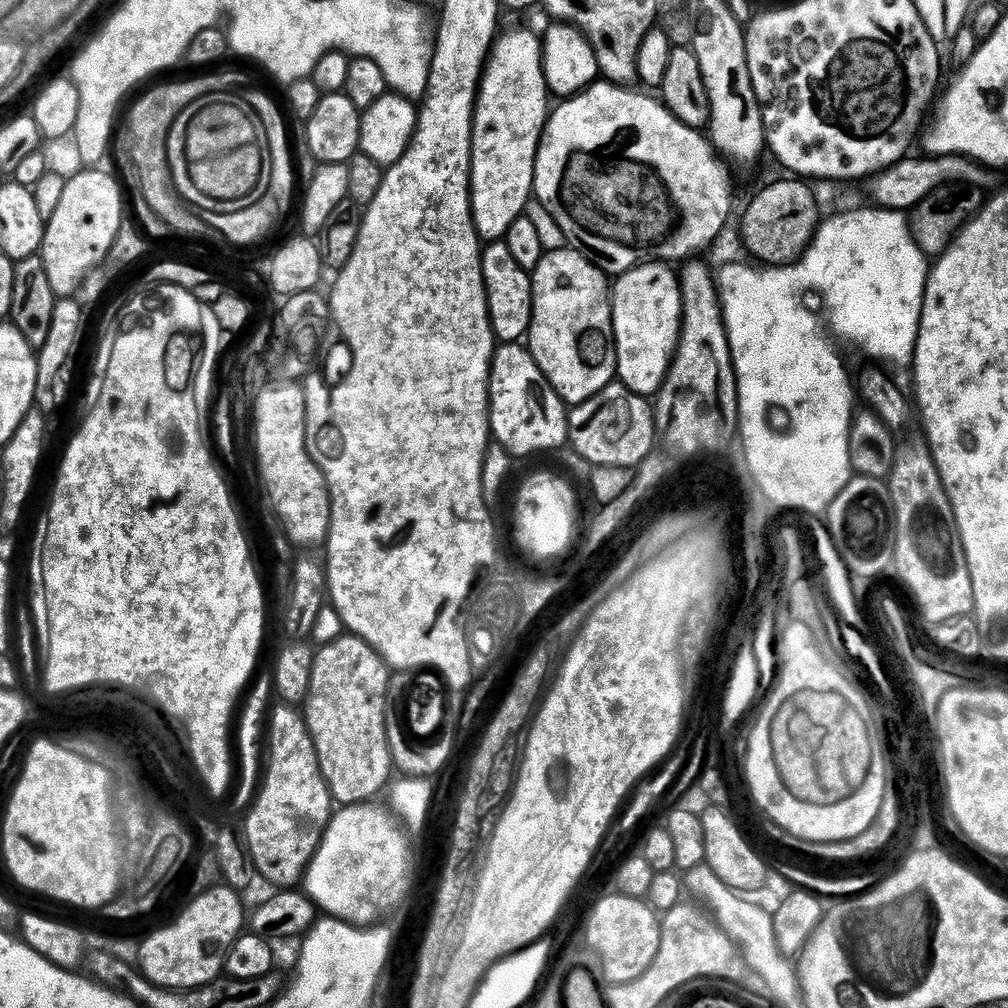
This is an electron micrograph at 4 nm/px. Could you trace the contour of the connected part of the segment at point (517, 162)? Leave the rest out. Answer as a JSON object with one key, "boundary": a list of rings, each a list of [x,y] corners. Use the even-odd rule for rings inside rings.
{"boundary":[[[520,28],[517,32],[508,32],[499,37],[492,45],[487,65],[478,89],[476,97],[476,113],[472,118],[472,182],[470,191],[472,194],[472,220],[476,224],[476,230],[481,237],[488,242],[496,242],[507,237],[510,226],[518,217],[525,215],[529,200],[534,196],[534,170],[536,169],[536,155],[540,149],[540,140],[544,136],[544,127],[548,124],[550,115],[550,93],[548,83],[544,77],[544,45],[539,35]]]}

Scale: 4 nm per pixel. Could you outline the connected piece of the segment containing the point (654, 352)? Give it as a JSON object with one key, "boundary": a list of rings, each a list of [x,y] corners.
{"boundary":[[[662,263],[640,264],[637,268],[632,268],[629,272],[625,272],[623,276],[615,281],[614,287],[610,292],[612,301],[612,332],[616,335],[616,374],[619,383],[627,386],[632,392],[637,392],[638,395],[645,398],[652,398],[659,393],[664,387],[664,380],[668,376],[668,370],[672,367],[673,359],[676,355],[676,347],[680,344],[680,322],[683,320],[682,314],[682,298],[680,297],[680,278],[669,265]]]}

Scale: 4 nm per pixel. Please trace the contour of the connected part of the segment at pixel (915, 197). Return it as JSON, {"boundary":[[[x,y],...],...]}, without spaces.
{"boundary":[[[940,154],[932,158],[936,160],[912,159],[905,158],[900,163],[885,168],[884,171],[874,176],[867,177],[868,196],[872,199],[869,201],[875,207],[881,210],[911,210],[917,204],[922,203],[934,189],[942,187],[943,184],[967,182],[977,186],[987,185],[989,169],[969,157],[959,154]]]}

